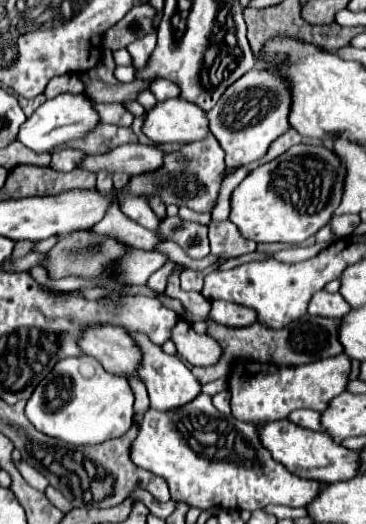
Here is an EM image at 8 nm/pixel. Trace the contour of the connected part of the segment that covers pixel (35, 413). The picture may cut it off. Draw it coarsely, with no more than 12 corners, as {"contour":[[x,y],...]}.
{"contour":[[96,358],[60,360],[36,386],[36,430],[100,444],[126,434],[134,394]]}

